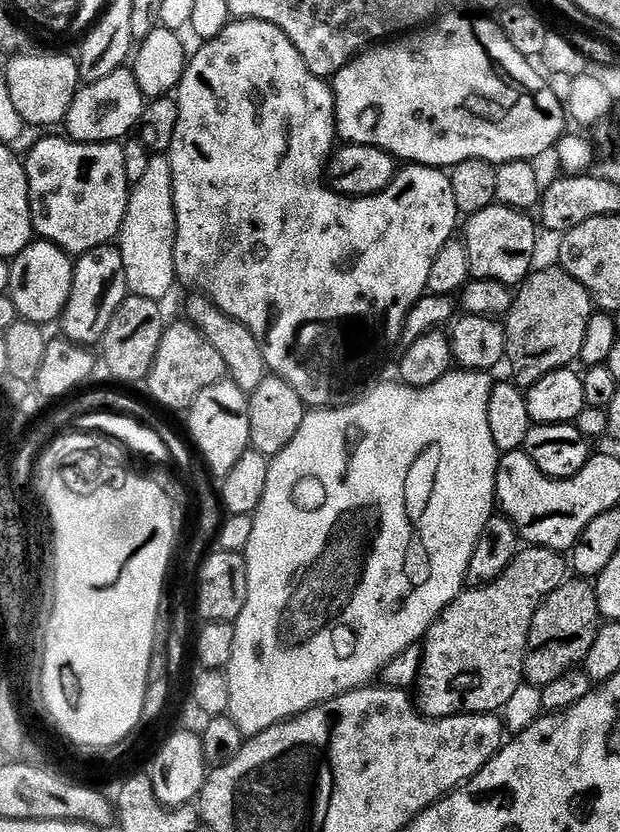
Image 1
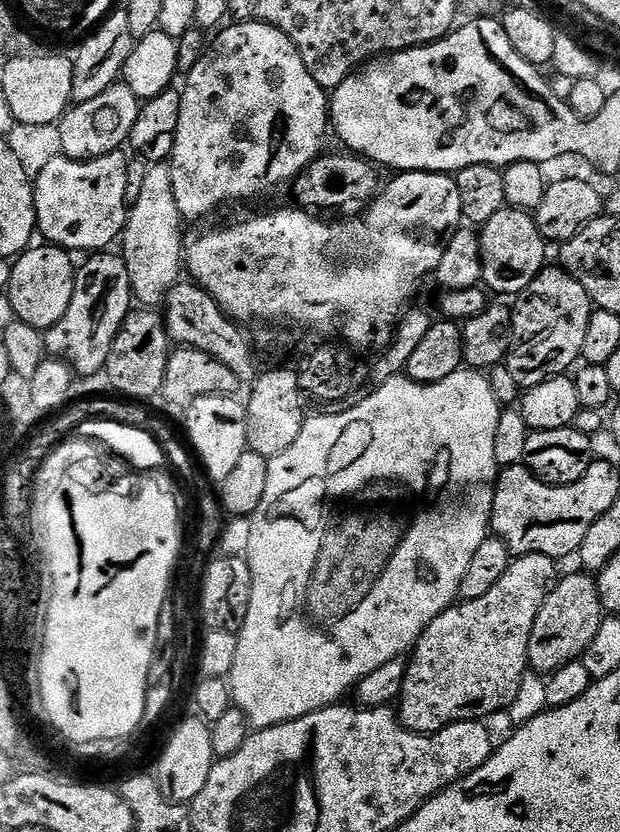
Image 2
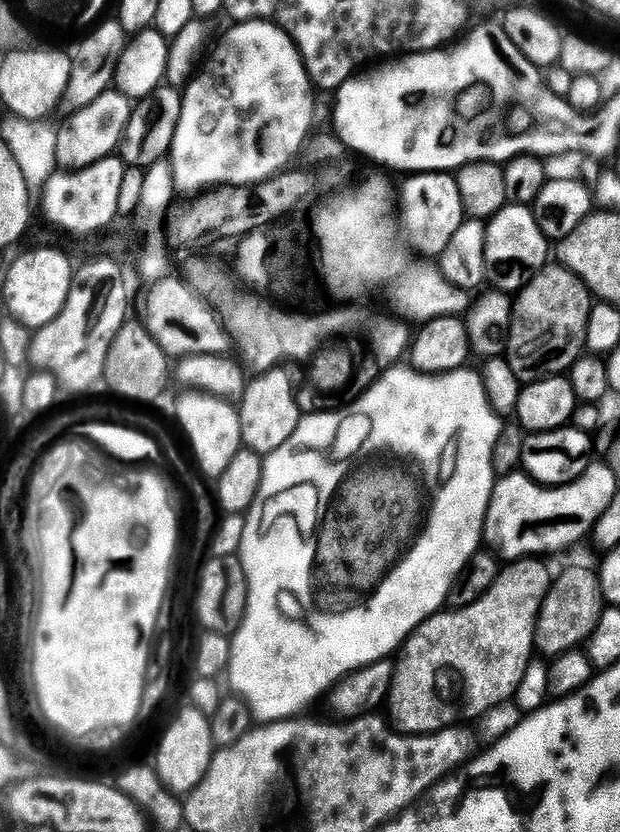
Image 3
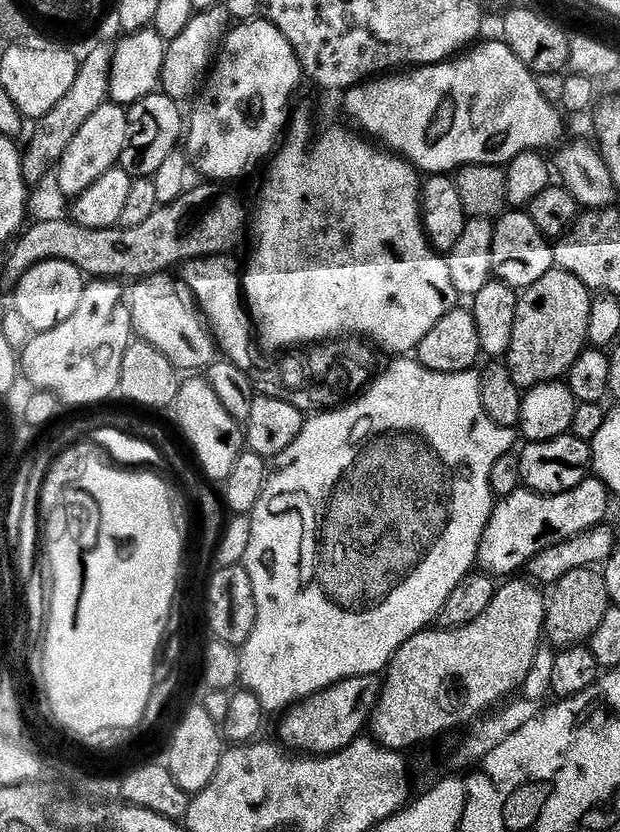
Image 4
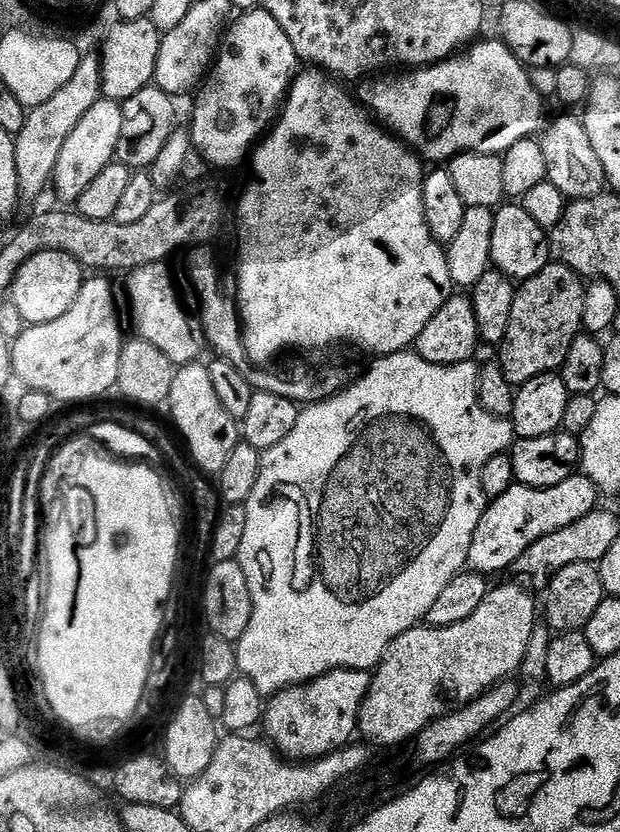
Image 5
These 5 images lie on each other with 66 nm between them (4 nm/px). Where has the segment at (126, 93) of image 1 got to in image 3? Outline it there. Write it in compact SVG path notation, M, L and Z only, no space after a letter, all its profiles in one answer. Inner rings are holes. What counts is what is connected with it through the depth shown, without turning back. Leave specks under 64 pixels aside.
M109 90L102 98L94 98L90 106L69 117L64 129L57 131L57 162L61 169L77 170L94 166L100 160L113 155L124 140L124 131L132 117L134 104L118 90Z

